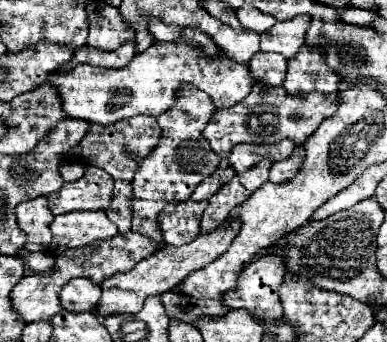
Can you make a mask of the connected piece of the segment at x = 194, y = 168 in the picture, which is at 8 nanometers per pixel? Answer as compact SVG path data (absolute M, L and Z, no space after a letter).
M185 88L175 100L175 104L167 112L157 116L157 122L163 130L159 146L147 158L137 158L139 168L133 176L133 198L131 198L131 216L133 216L131 230L133 232L139 232L163 244L161 230L157 226L157 216L163 210L163 206L179 204L187 200L193 194L195 186L217 170L221 158L213 154L209 142L201 134L207 122L211 120L213 112L215 112L215 106L209 94L201 90Z

